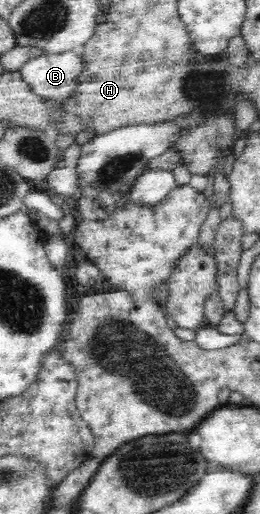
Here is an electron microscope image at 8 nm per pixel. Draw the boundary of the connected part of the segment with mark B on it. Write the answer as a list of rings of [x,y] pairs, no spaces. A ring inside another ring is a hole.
[[[80,49],[59,52],[59,54],[37,55],[20,68],[20,76],[41,99],[60,107],[74,93],[75,87],[78,85],[76,80],[83,70],[84,60],[78,51]]]

